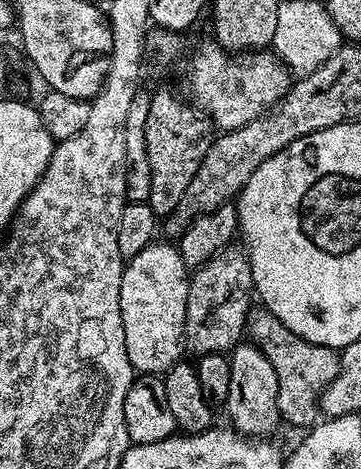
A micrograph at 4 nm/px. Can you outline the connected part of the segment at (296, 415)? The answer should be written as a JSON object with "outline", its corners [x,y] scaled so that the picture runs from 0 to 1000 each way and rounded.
{"outline":[[[701,655],[690,661],[684,719],[698,733],[715,736],[751,765],[762,783],[762,808],[773,808],[773,885],[781,900],[801,906],[856,910],[881,896],[889,868],[889,838],[911,819],[945,780],[936,746],[842,727],[806,697],[784,697],[762,672],[731,655]]]}

